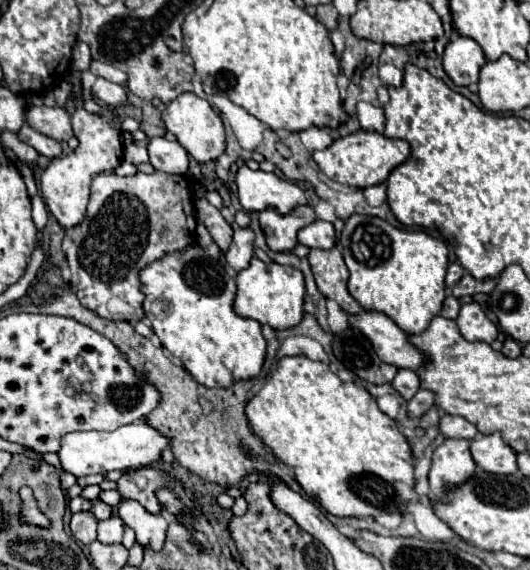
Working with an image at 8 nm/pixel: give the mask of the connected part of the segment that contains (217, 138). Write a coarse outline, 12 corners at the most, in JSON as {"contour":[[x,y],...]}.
{"contour":[[183,92],[163,126],[197,160],[225,152],[225,128],[205,98]]}

